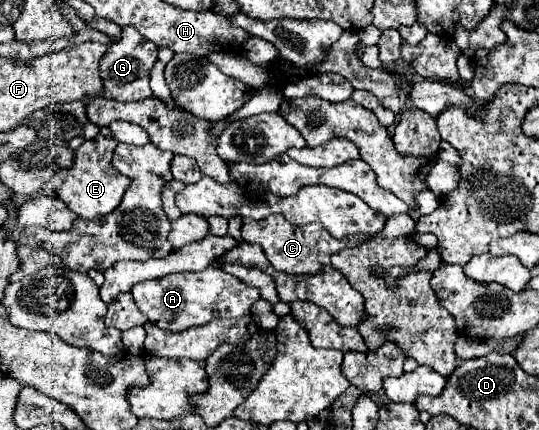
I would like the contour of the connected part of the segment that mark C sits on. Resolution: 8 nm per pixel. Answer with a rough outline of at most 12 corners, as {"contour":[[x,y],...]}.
{"contour":[[280,214],[244,218],[246,242],[276,270],[316,274],[364,236],[336,240],[322,224]]}

